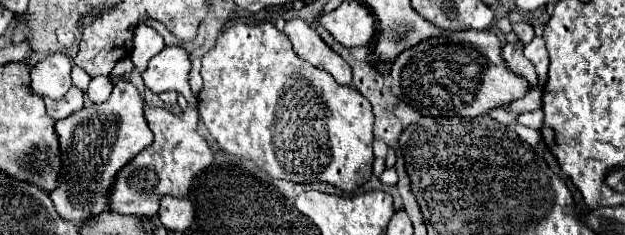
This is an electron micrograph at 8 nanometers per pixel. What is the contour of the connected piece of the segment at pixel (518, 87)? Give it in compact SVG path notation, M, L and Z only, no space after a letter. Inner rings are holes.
M445 31L403 51L393 67L393 93L421 115L431 117L477 117L509 101L525 97L531 89L527 79L505 67L501 41L493 31Z

